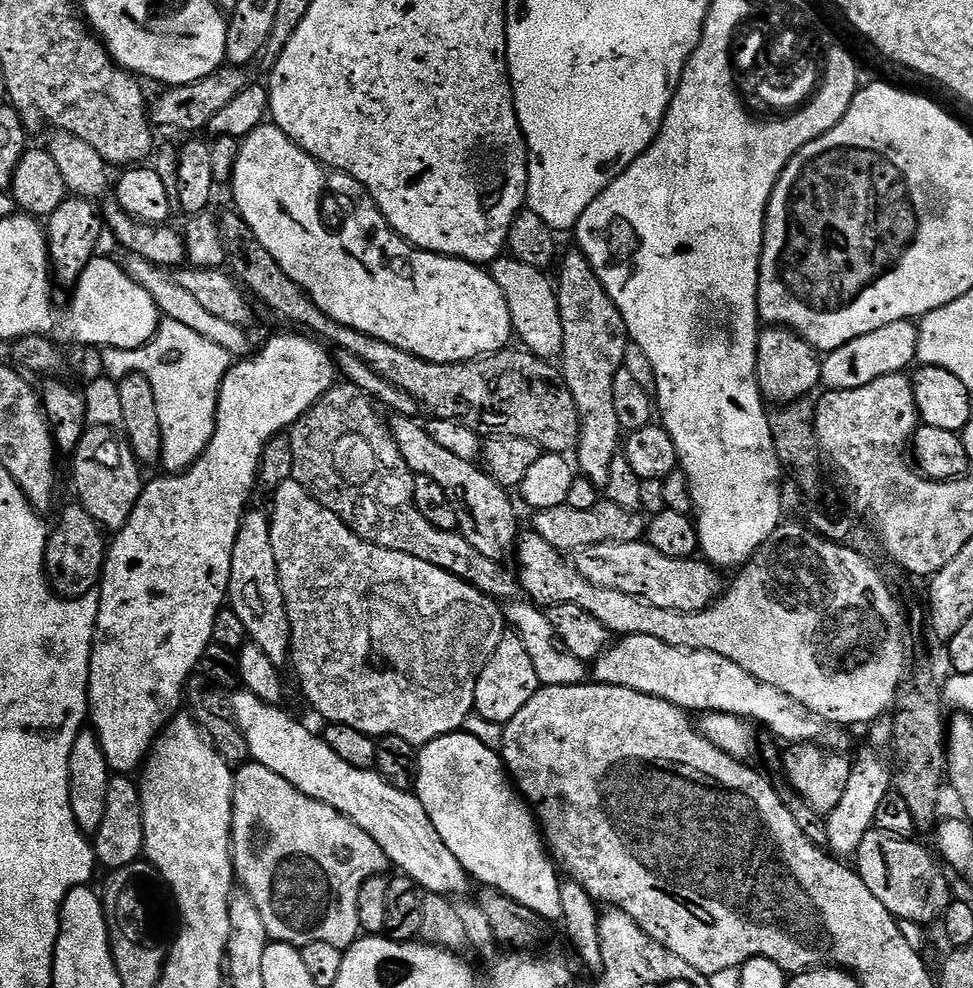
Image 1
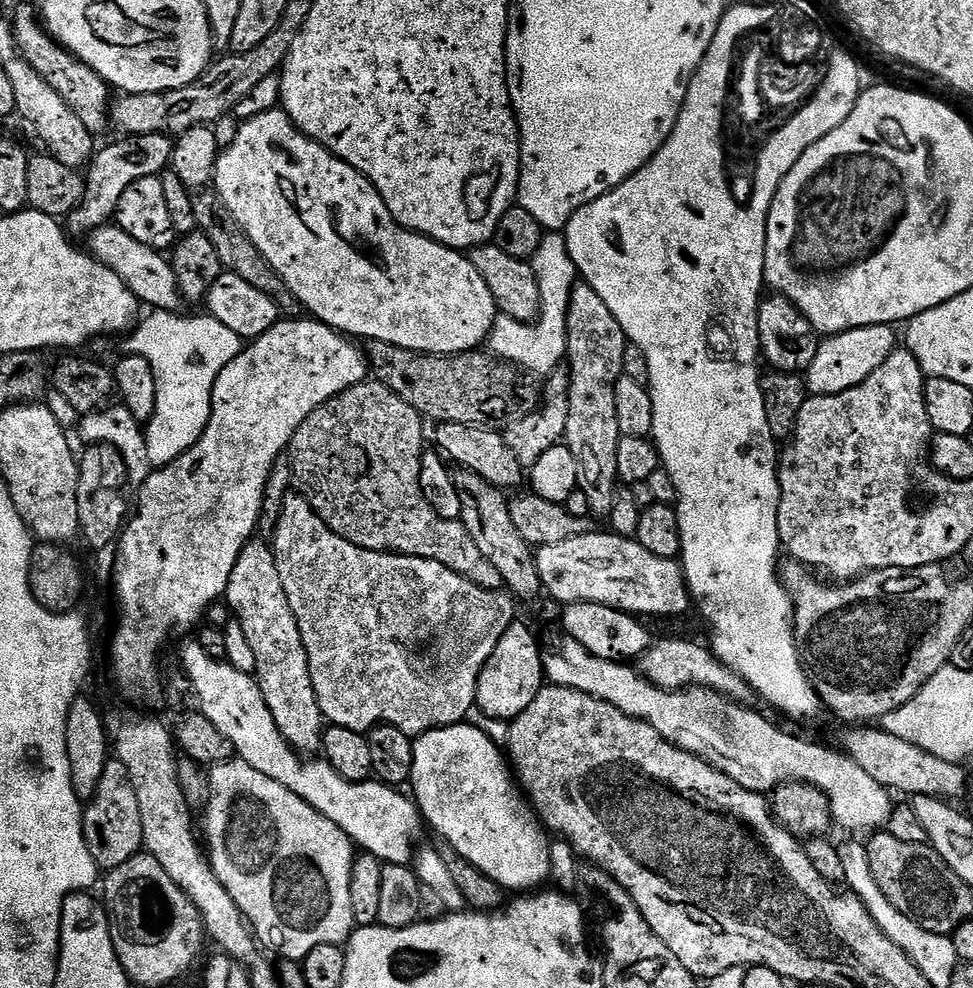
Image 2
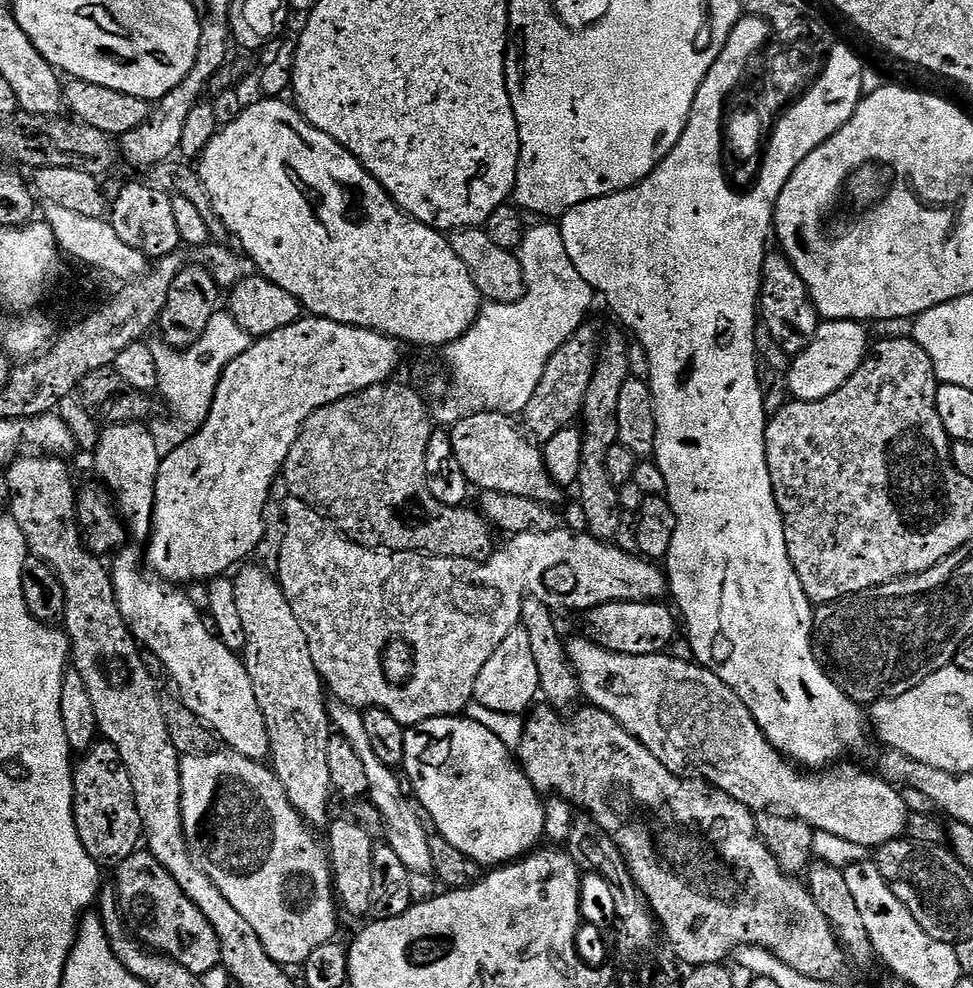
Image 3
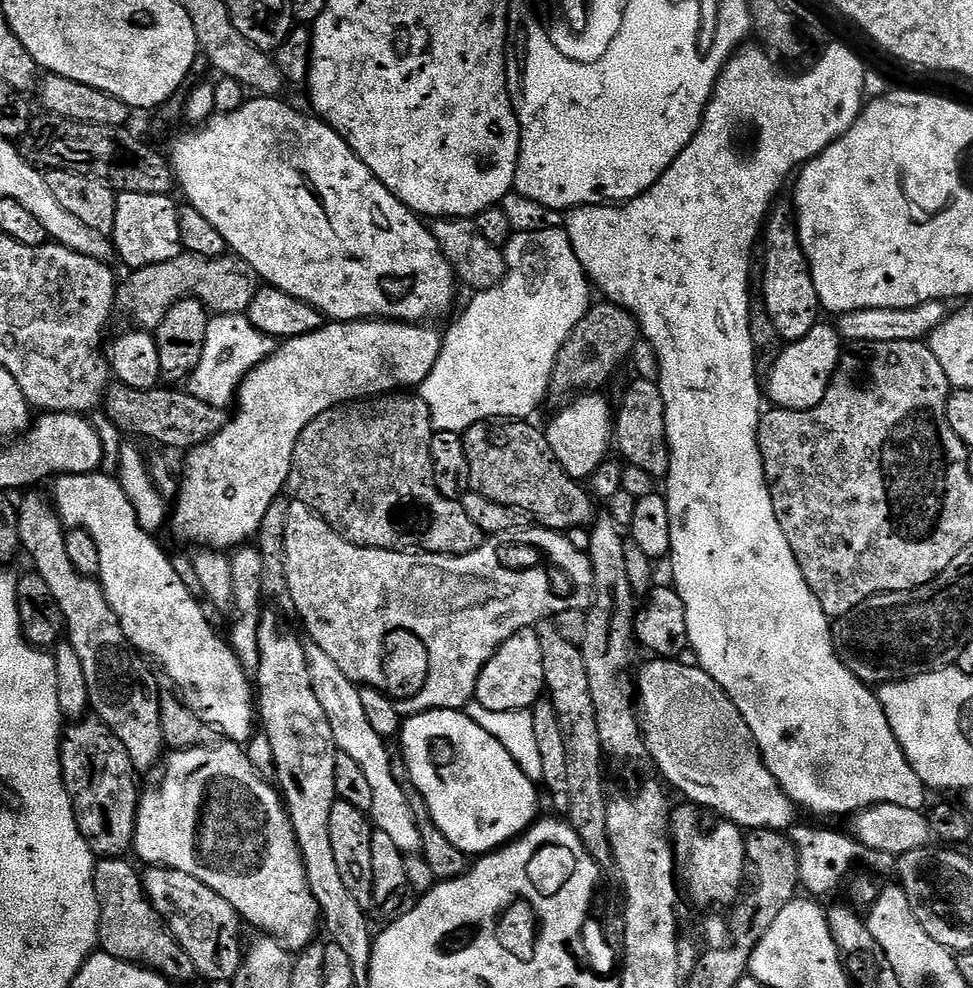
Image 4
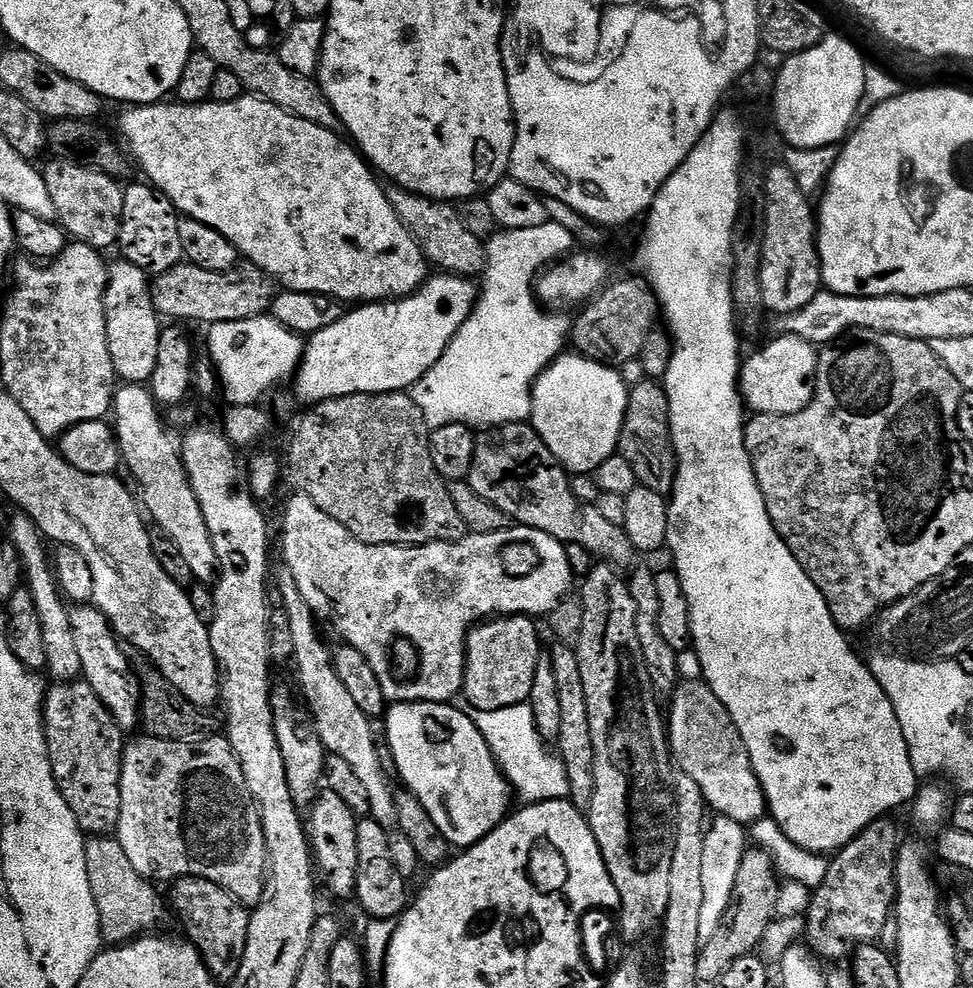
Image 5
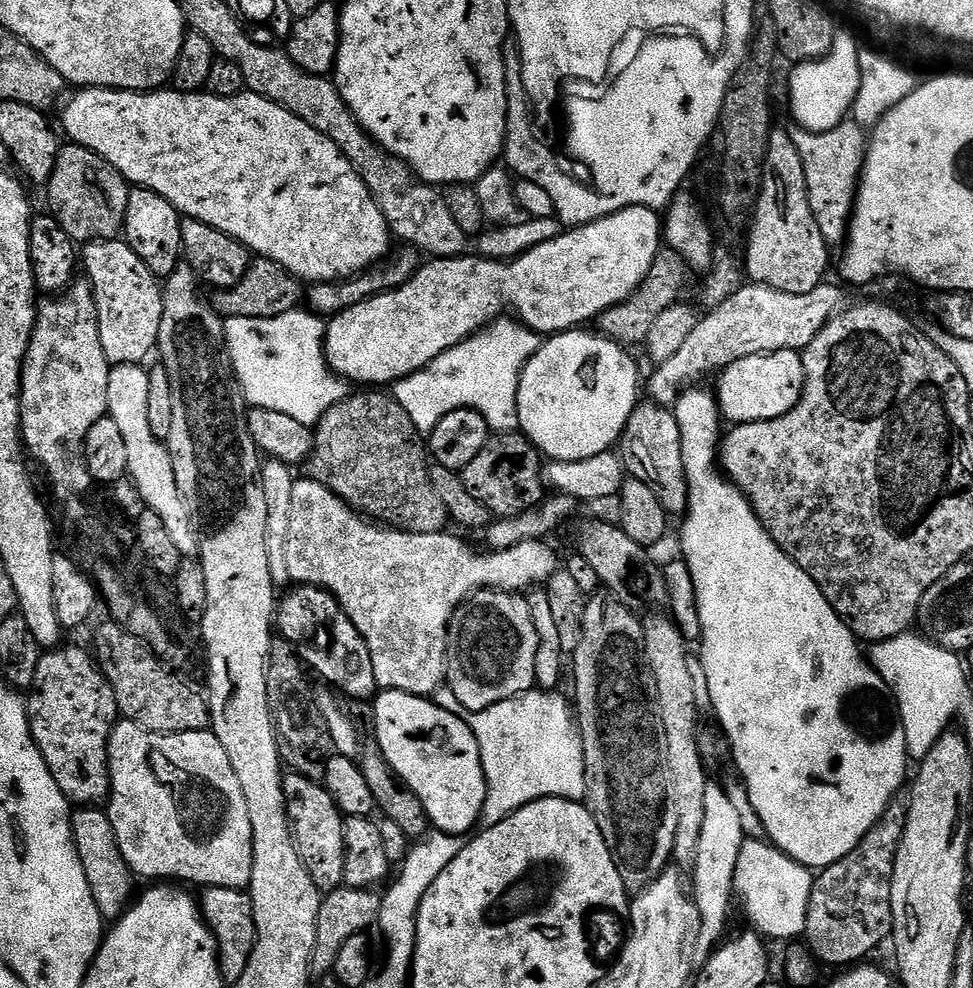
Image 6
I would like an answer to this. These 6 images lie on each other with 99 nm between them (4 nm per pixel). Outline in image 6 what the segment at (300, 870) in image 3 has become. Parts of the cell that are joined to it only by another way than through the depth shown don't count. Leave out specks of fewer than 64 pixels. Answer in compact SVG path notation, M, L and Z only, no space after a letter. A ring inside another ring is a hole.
M121 719L108 743L108 769L112 783L106 801L110 826L114 826L122 858L126 858L137 877L145 876L148 882L247 889L252 877L252 827L250 813L246 811L246 794L242 794L222 742L212 731L158 734L145 732L134 722Z

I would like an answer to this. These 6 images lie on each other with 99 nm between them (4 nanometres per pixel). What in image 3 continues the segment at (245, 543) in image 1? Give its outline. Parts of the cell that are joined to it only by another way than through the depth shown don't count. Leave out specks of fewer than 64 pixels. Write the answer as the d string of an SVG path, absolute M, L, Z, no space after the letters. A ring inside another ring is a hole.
M245 563L235 573L234 598L238 598L242 627L246 629L242 659L266 722L270 767L278 782L282 782L290 806L298 810L301 818L313 829L327 829L330 823L328 799L333 799L334 793L330 766L326 763L326 746L334 732L324 700L324 682L314 666L314 658L310 658L310 642L306 642L298 618L294 618L294 610L290 610L279 579L259 564Z

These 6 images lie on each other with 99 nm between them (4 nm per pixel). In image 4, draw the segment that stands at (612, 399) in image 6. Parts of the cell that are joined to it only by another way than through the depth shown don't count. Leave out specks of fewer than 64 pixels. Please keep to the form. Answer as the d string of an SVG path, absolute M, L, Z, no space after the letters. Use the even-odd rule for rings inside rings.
M580 394L575 397L571 402L573 404L568 404L565 406L564 409L561 410L560 413L557 414L556 417L553 418L552 421L549 422L548 428L546 427L546 435L548 437L548 445L550 446L550 450L554 454L554 458L558 458L558 462L562 466L562 470L566 470L566 474L570 474L570 478L574 478L575 480L579 480L581 482L587 481L588 478L594 474L597 470L598 466L606 460L606 457L609 455L607 454L608 448L610 452L610 445L613 443L614 440L614 412L613 409L610 407L608 409L608 404L606 401L603 400L600 396L592 396L596 394Z

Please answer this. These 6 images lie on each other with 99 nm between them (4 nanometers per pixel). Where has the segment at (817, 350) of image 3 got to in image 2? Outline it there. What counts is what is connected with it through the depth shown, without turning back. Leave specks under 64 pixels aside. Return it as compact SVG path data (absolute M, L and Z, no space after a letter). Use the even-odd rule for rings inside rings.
M875 324L829 335L821 343L818 354L814 354L814 362L810 362L808 367L806 383L809 393L814 396L842 394L842 390L850 390L862 382L866 382L866 378L870 378L870 374L874 374L874 370L878 370L878 366L882 366L882 362L886 362L886 358L890 358L890 354L897 351L896 331L897 329L891 324Z

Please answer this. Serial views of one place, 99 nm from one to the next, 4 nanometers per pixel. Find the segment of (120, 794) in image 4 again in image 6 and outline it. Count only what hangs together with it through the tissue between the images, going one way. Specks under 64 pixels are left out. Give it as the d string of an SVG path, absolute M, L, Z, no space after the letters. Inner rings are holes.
M67 646L45 651L30 695L26 703L32 737L50 766L50 774L54 774L54 782L58 782L58 790L73 805L103 805L112 791L108 743L118 723L118 709L114 690L93 653Z

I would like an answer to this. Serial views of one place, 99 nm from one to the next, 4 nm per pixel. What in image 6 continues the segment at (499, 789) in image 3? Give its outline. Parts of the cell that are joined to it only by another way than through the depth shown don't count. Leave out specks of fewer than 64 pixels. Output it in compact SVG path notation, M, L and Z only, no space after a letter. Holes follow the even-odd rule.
M387 690L381 691L375 697L374 707L376 733L378 743L382 746L382 754L386 754L386 762L394 766L406 786L410 786L410 790L418 794L431 827L451 836L463 837L464 832L471 833L471 828L475 824L479 825L484 815L488 783L482 766L482 754L478 750L478 738L474 738L463 716L455 716L450 714L450 710L442 710L442 706L438 706L435 699Z

